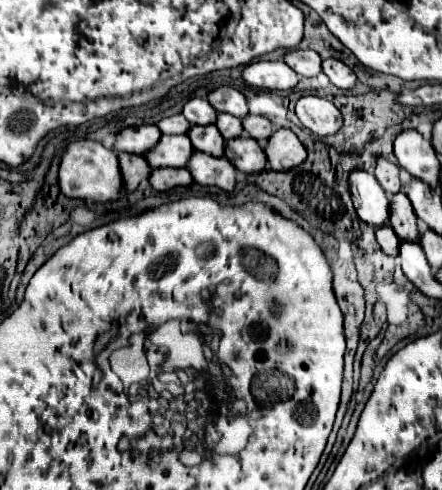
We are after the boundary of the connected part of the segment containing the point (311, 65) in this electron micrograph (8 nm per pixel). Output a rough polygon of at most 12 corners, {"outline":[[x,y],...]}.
{"outline":[[295,49],[285,61],[301,77],[321,73],[321,57],[309,49]]}

